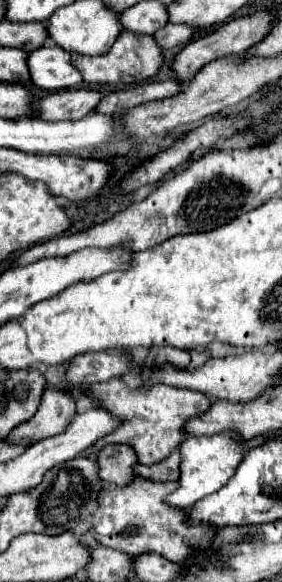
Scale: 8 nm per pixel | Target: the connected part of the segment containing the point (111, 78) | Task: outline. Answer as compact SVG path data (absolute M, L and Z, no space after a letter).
M122 31L116 39L116 43L112 45L112 49L102 55L102 57L82 57L82 55L74 55L72 57L72 65L82 73L82 79L86 83L98 83L98 85L138 85L150 77L154 77L158 73L158 67L162 63L162 49L156 45L152 35L136 35L136 33L128 33Z

